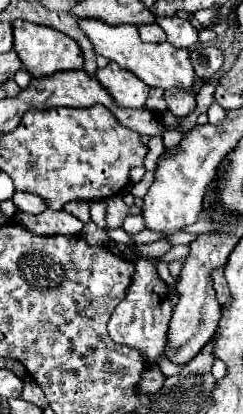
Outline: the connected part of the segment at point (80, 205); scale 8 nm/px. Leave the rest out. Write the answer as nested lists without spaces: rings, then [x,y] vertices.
[[[75,200],[71,202],[67,202],[63,209],[65,212],[69,212],[69,214],[73,214],[75,218],[79,218],[83,224],[87,224],[87,222],[91,222],[91,214],[89,214],[89,206],[87,206],[87,202],[83,200]]]

